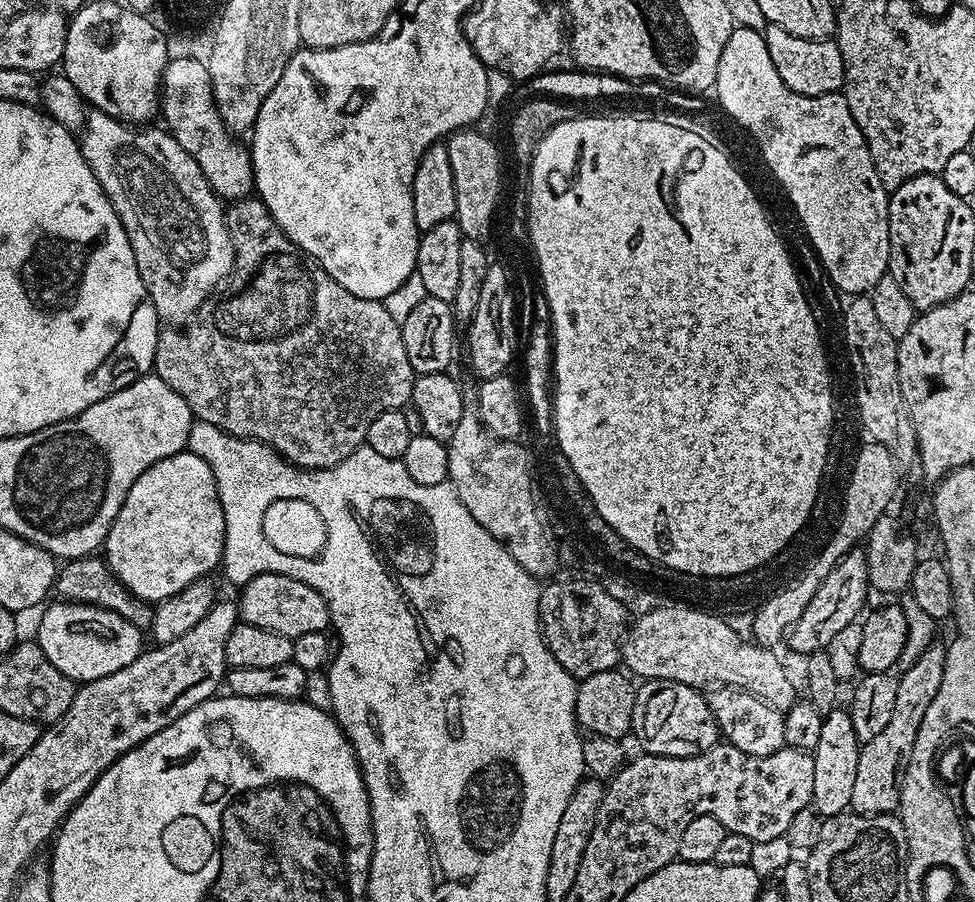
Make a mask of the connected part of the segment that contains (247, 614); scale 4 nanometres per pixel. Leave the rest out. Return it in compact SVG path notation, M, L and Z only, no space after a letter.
M259 572L257 576L251 576L239 592L238 616L240 614L239 619L250 626L293 638L311 632L324 632L329 627L328 607L322 594L289 576Z

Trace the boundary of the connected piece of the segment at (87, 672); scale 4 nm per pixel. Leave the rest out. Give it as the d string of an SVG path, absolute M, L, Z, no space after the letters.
M57 603L41 614L35 643L40 655L62 674L77 682L100 679L129 666L140 655L139 627L123 614L83 603Z

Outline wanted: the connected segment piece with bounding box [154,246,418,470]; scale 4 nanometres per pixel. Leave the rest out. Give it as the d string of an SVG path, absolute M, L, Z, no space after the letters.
M281 246L276 253L268 256L272 263L272 276L264 280L264 292L260 292L260 284L252 284L252 300L244 296L240 304L234 304L230 299L223 301L223 306L228 311L228 325L224 328L224 336L216 340L216 336L208 328L200 328L193 336L176 336L172 340L171 331L164 330L160 333L160 341L156 347L155 375L162 378L184 399L188 411L197 421L213 424L223 428L231 436L244 436L248 440L261 440L270 445L275 452L280 453L290 464L297 468L311 470L314 468L333 468L341 464L354 447L352 439L361 431L362 425L378 415L382 411L403 409L412 398L412 384L416 381L417 372L410 366L410 358L406 358L406 348L402 346L400 338L400 325L397 317L392 317L384 309L385 305L378 300L367 300L350 294L334 278L330 278L325 272L313 271L311 267L300 272L302 268L296 268L296 264L302 260L301 253L292 246Z

